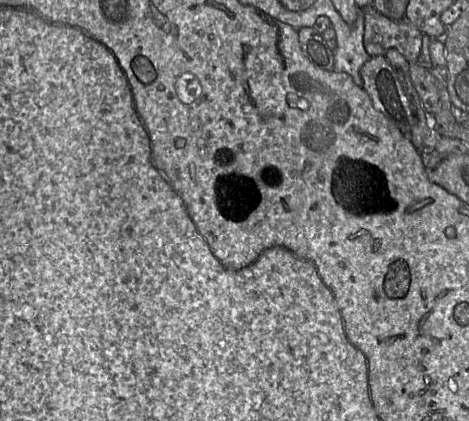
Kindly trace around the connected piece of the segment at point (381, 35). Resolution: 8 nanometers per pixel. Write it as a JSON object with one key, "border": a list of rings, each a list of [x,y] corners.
{"border":[[[373,6],[361,8],[364,13],[364,38],[363,44],[371,56],[385,56],[386,52],[394,48],[398,50],[410,64],[420,63],[423,33],[408,19],[392,20]]]}

